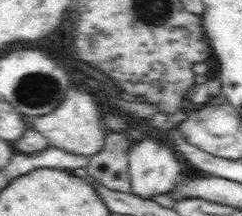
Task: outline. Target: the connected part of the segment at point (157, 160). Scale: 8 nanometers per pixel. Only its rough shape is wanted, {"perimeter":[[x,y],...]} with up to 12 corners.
{"perimeter":[[132,139],[127,157],[132,193],[151,199],[179,182],[171,143]]}

